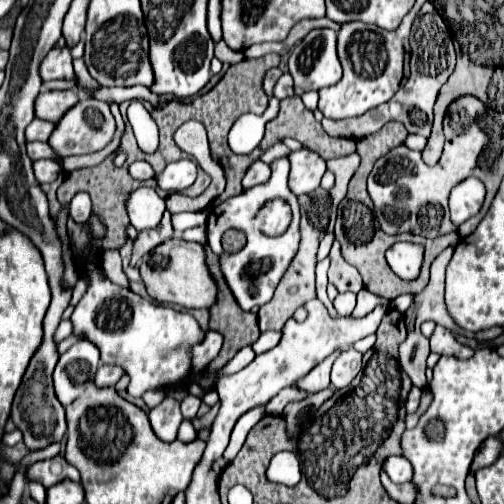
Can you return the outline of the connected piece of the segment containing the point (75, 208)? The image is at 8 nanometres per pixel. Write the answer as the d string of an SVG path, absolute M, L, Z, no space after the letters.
M81 192L81 194L75 194L73 200L71 200L71 210L69 210L69 216L77 222L77 224L83 224L89 220L89 214L91 214L91 198Z

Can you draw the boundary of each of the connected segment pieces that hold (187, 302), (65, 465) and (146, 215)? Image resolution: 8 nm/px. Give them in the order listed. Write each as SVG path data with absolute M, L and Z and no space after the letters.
M169 238L153 252L145 254L139 266L141 278L151 298L159 304L177 304L181 308L209 308L217 298L217 286L205 266L203 246L183 238Z
M55 456L55 458L49 458L49 460L35 462L27 470L27 480L37 480L45 488L49 488L57 482L63 482L67 478L73 480L73 482L79 482L79 472L63 456Z
M140 187L129 192L125 202L127 214L131 224L137 230L155 228L165 212L165 200L157 196L157 192L150 187Z

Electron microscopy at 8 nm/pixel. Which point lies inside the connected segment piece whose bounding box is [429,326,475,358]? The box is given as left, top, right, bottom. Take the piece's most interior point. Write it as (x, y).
(442, 341)

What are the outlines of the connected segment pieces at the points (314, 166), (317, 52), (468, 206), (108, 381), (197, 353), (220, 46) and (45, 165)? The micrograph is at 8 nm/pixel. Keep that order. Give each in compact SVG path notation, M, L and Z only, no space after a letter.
M309 148L289 152L287 158L291 162L291 170L289 170L291 192L295 192L297 196L313 192L319 186L321 176L325 172L325 160Z
M321 28L321 30L311 30L305 40L301 40L299 44L293 46L291 54L289 54L289 74L293 76L293 90L297 96L301 96L303 92L309 90L321 90L327 86L333 86L341 80L341 64L337 58L337 34L335 30L329 28Z
M467 178L461 184L457 184L449 196L449 210L453 224L459 226L471 216L475 216L481 210L483 198L485 198L485 186L481 180Z
M99 366L97 374L95 374L95 386L97 388L107 388L107 386L115 386L117 380L123 376L123 368L119 366Z
M211 330L205 332L203 342L191 348L191 368L195 372L201 372L219 354L221 344L223 344L223 336L219 332L211 332Z
M219 40L219 42L215 44L215 56L217 56L223 64L235 64L235 62L241 62L241 60L243 60L243 54L231 50L223 40Z
M37 160L33 162L33 172L39 184L49 184L61 176L61 166L55 160Z

